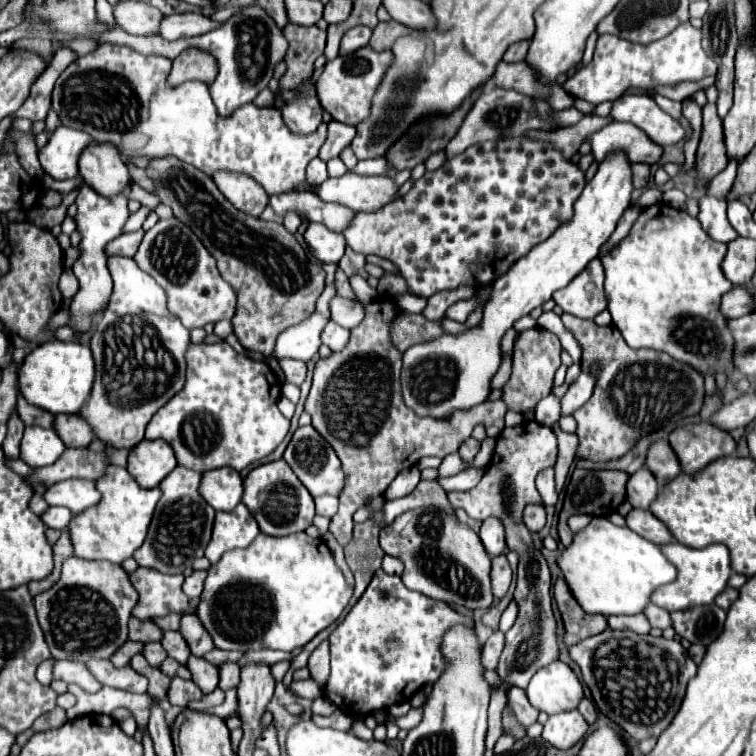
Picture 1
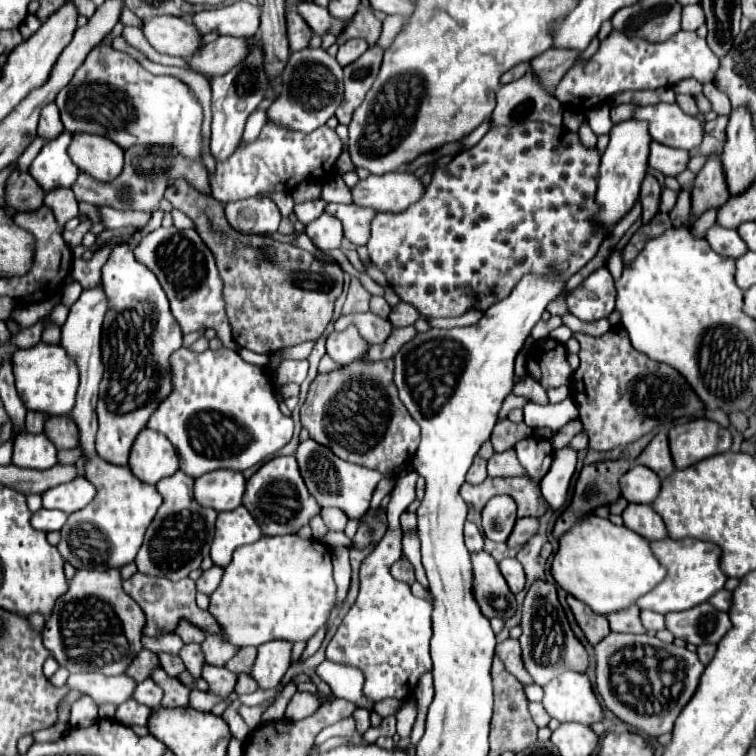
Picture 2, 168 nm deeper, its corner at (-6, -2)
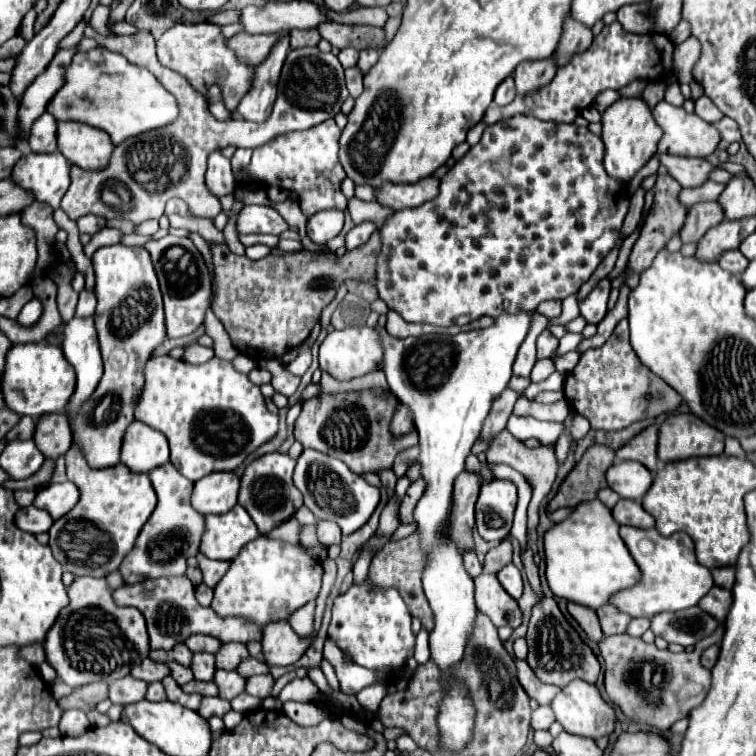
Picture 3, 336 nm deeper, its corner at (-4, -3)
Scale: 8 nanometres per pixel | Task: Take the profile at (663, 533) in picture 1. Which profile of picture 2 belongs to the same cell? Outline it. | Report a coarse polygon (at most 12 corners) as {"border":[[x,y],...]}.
{"border":[[628,504],[624,526],[646,540],[666,538],[662,518],[646,504]]}

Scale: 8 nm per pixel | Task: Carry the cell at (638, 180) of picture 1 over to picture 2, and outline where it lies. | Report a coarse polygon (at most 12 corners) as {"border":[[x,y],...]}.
{"border":[[646,176],[640,190],[642,222],[660,212],[662,188],[654,176]]}

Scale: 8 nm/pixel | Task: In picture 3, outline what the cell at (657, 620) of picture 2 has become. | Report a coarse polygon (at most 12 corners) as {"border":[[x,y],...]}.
{"border":[[632,619],[626,633],[640,637],[650,619]]}

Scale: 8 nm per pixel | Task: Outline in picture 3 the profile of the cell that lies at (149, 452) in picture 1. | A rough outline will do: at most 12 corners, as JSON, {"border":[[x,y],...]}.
{"border":[[134,421],[124,435],[122,461],[148,473],[170,461],[160,431]]}

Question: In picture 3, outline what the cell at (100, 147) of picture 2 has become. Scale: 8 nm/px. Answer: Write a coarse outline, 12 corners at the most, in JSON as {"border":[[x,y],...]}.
{"border":[[58,123],[58,151],[98,171],[112,157],[106,131]]}

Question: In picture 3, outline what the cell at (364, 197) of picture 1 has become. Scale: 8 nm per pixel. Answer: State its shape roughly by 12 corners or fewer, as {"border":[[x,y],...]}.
{"border":[[440,181],[382,183],[380,205],[392,211],[418,207],[438,195]]}

